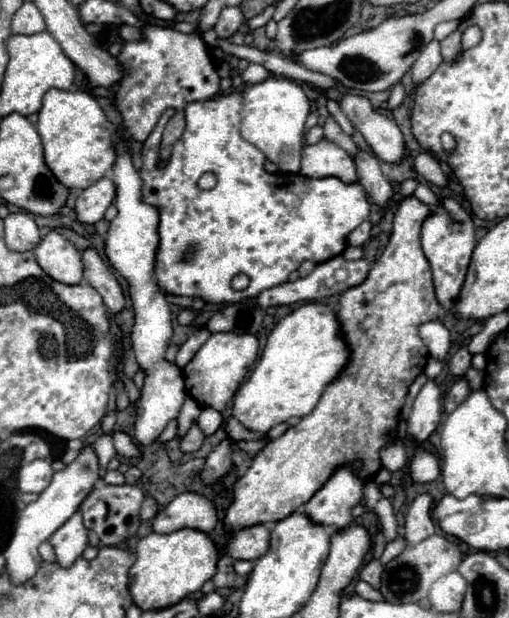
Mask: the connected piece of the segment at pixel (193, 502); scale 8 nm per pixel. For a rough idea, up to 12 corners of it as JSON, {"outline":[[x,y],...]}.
{"outline":[[198,493],[174,497],[156,517],[160,535],[178,529],[210,533],[214,505]]}

